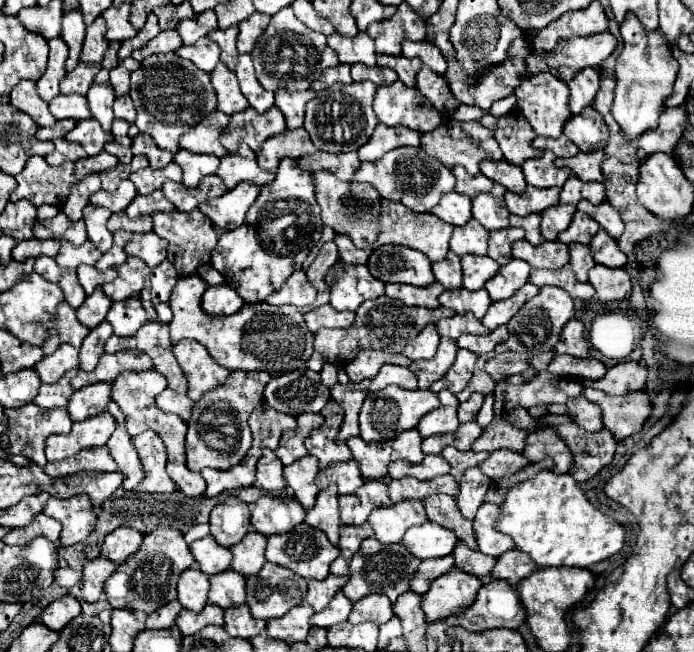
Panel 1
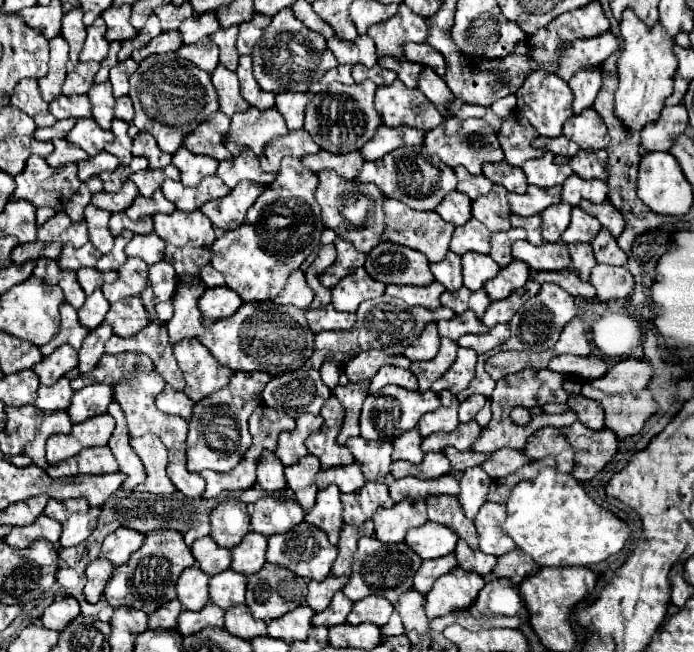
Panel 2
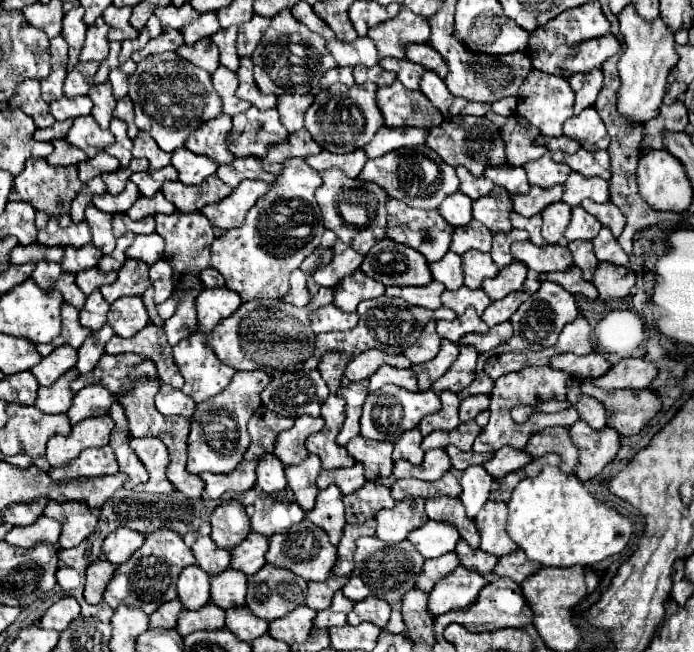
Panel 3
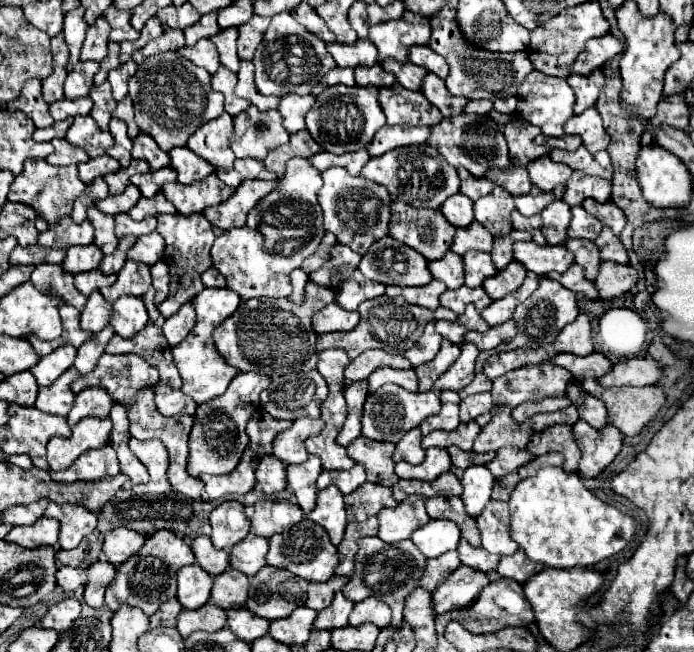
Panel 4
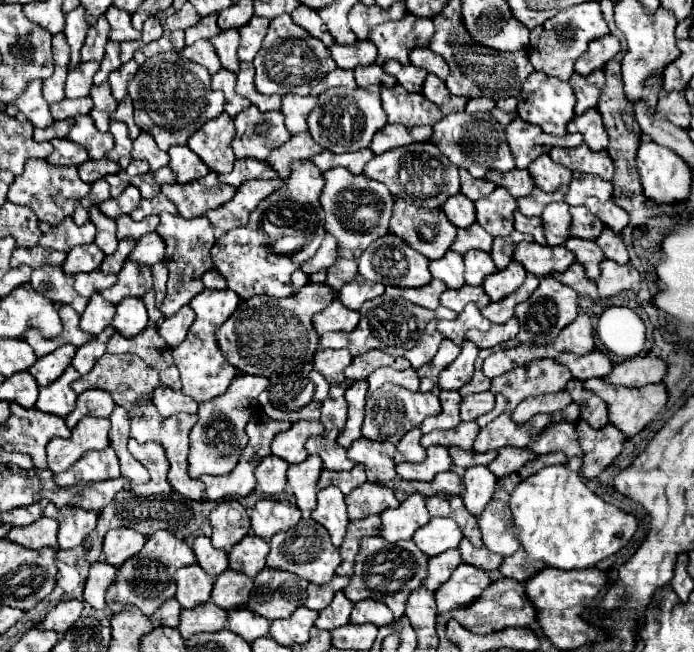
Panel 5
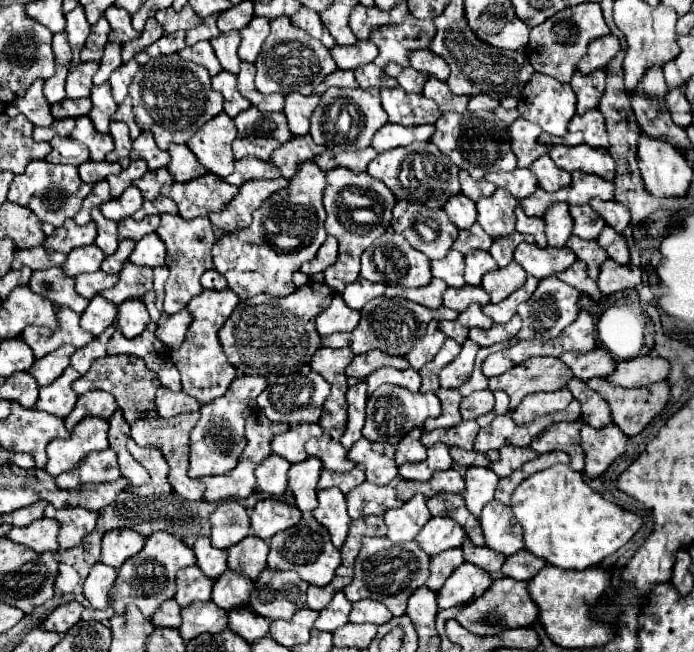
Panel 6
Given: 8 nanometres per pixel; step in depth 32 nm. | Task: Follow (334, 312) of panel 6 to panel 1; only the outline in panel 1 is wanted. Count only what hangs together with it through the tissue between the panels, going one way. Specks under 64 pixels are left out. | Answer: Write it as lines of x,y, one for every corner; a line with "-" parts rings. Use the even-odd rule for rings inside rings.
324,304
316,310
304,314
308,330
316,332
320,328
350,328
354,322
354,312
338,312
330,304

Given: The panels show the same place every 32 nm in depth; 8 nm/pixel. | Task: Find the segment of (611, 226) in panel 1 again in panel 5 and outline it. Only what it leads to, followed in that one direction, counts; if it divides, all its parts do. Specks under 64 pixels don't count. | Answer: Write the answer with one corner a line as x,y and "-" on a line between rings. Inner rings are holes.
588,198
588,200
584,202
584,206
586,206
590,212
594,212
594,216
598,216
598,218
602,220
602,224
608,226
610,230
614,230
616,234
620,234
622,228
626,228
626,224
628,224
628,214
626,214
620,206
612,204
612,200
600,202
600,200

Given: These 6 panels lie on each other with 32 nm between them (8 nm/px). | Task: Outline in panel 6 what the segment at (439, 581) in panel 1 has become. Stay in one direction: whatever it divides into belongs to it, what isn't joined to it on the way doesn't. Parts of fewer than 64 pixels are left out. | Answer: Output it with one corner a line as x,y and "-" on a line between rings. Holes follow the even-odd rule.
464,562
452,572
446,584
438,590
438,610
468,604
476,596
482,596
490,584
492,578
486,570

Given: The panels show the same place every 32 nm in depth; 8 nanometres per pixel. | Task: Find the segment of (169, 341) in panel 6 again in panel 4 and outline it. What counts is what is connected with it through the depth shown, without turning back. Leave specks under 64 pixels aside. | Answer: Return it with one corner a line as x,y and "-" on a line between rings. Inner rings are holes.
188,302
188,304
182,304
180,310
172,318
164,320
162,332
168,340
168,344
176,346
186,338
186,334
194,328
194,324
196,324
196,312
192,308
192,302

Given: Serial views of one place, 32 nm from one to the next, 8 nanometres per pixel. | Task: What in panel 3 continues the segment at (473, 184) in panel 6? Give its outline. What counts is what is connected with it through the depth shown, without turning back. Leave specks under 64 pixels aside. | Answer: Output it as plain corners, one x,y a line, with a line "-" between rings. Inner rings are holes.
458,166
458,168
456,168
456,174
458,174
458,178
460,178
458,190
460,190
462,194
470,196
472,200
478,200
480,196
486,196
486,194
494,188
492,180
488,180
486,176
476,178
476,176
472,176
464,166

